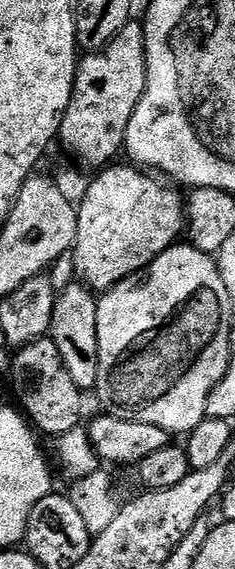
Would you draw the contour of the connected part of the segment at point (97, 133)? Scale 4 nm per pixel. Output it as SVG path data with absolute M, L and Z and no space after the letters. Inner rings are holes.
M131 22L115 34L106 48L78 59L71 102L61 120L59 144L85 168L100 170L112 165L120 157L117 155L122 155L127 122L131 122L131 114L135 114L135 106L143 98L146 82L145 26Z

